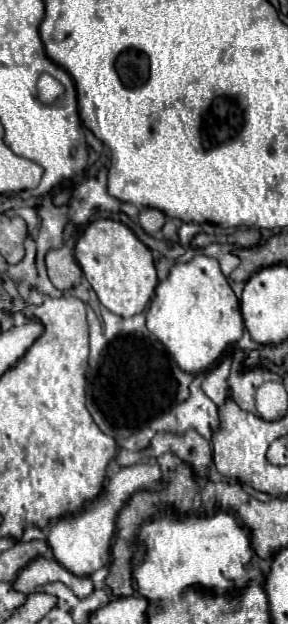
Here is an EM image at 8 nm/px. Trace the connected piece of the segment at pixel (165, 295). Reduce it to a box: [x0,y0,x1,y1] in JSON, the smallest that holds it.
[147,256,243,372]

